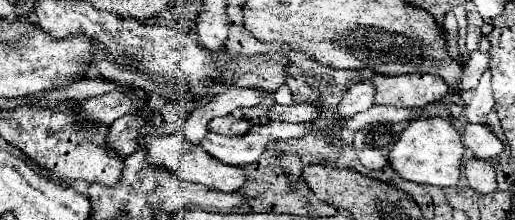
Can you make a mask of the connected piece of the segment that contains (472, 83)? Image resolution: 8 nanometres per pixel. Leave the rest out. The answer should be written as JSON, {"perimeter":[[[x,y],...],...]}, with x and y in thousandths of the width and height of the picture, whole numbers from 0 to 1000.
{"perimeter":[[[920,232],[913,250],[909,286],[901,295],[901,350],[897,350],[897,368],[889,377],[885,414],[878,414],[878,432],[897,432],[905,414],[920,414],[924,386],[928,386],[928,368],[932,368],[936,323],[948,305],[948,268],[951,268],[951,250]]]}

